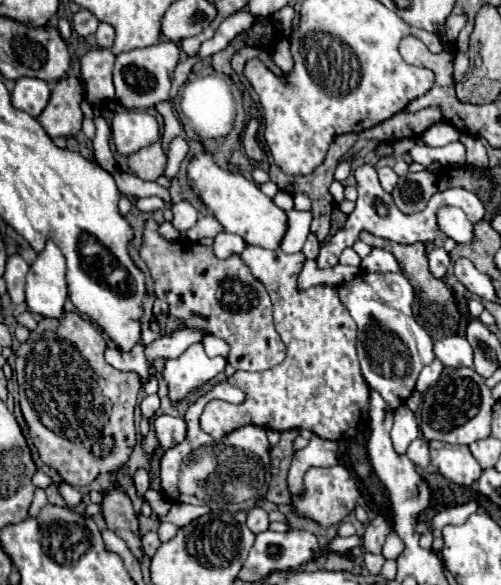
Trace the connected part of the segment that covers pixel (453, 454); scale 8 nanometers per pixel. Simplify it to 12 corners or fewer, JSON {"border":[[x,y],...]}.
{"border":[[430,442],[440,474],[470,486],[482,468],[468,446]]}

